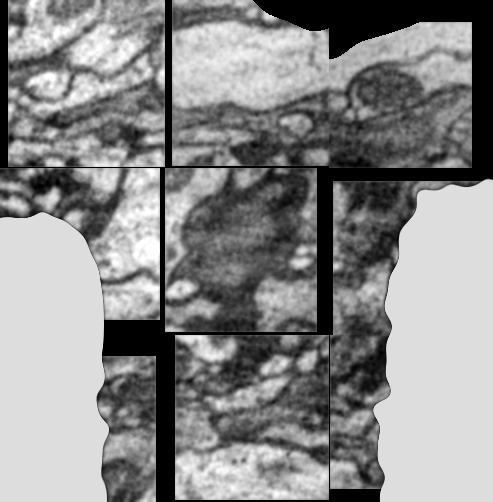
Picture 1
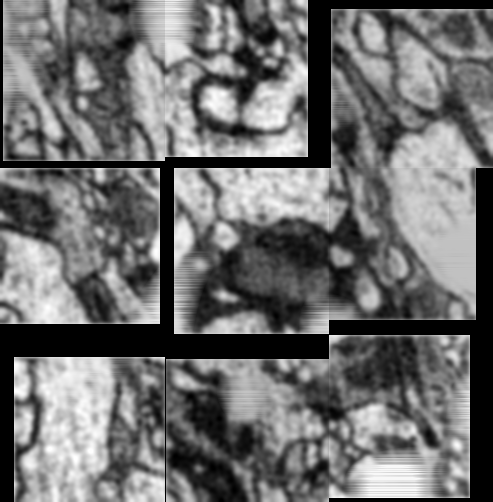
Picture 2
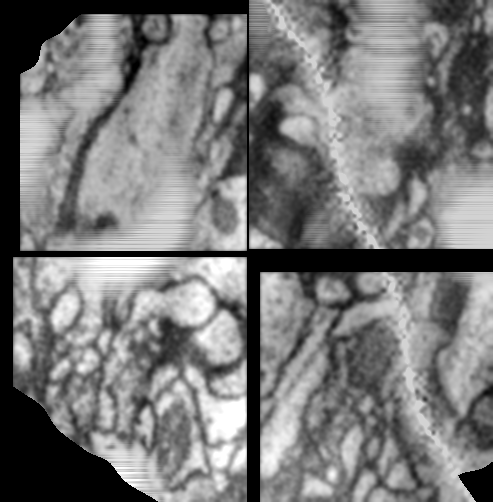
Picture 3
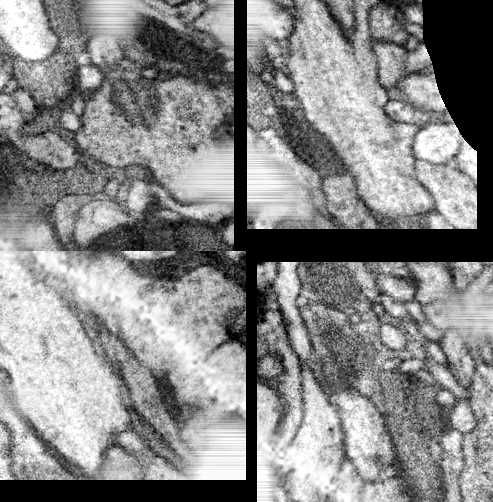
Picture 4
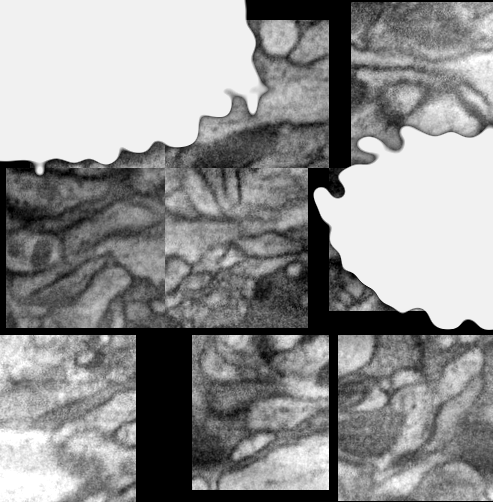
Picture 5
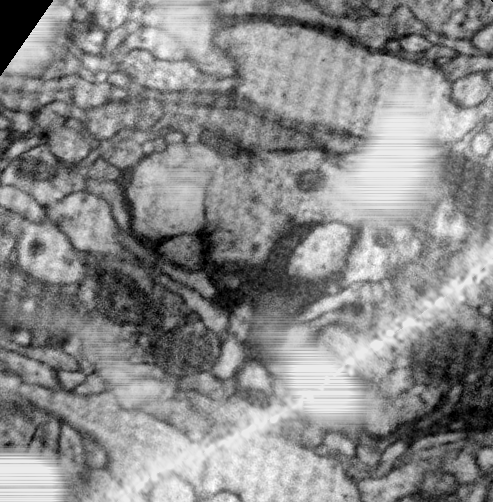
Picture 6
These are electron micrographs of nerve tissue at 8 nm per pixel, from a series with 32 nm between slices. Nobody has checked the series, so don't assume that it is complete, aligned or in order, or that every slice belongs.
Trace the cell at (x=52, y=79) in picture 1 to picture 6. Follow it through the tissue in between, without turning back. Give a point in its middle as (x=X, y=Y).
(x=156, y=40)

